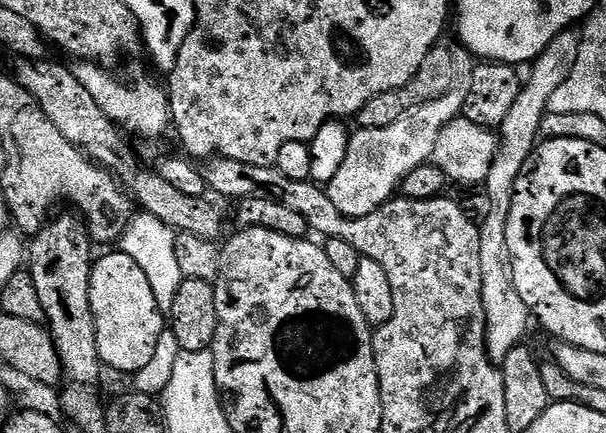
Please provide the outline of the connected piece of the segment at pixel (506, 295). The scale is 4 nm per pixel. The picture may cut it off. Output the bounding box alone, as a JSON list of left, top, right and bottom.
[479,31,577,363]

